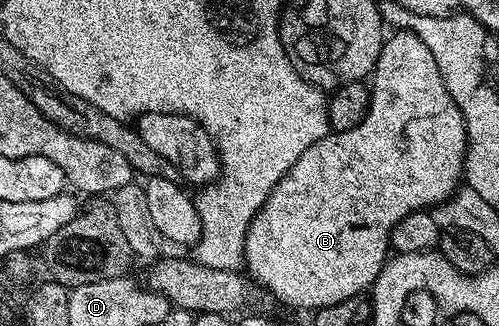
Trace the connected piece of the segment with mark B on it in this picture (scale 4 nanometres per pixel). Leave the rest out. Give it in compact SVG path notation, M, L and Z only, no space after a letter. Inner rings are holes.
M396 29L385 38L382 53L378 53L376 68L370 76L370 87L372 92L368 101L368 111L362 117L362 121L354 125L354 129L329 133L326 138L310 143L306 153L302 153L298 161L294 161L294 165L282 177L282 181L278 181L278 185L272 187L270 197L266 197L262 209L254 217L246 233L243 266L247 274L267 294L269 291L278 302L287 303L290 307L296 307L299 303L309 309L338 305L338 301L346 301L346 297L365 294L378 277L380 269L384 267L385 260L389 258L391 231L394 227L408 214L425 208L431 209L438 201L450 198L464 179L463 165L468 148L464 114L454 101L454 97L450 97L450 89L446 89L446 81L442 81L442 73L438 69L438 61L434 61L434 53L430 53L430 49L412 31Z

